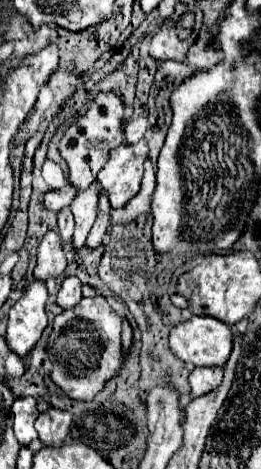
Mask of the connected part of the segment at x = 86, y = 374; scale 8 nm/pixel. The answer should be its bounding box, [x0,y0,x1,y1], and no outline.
[47,296,121,402]

